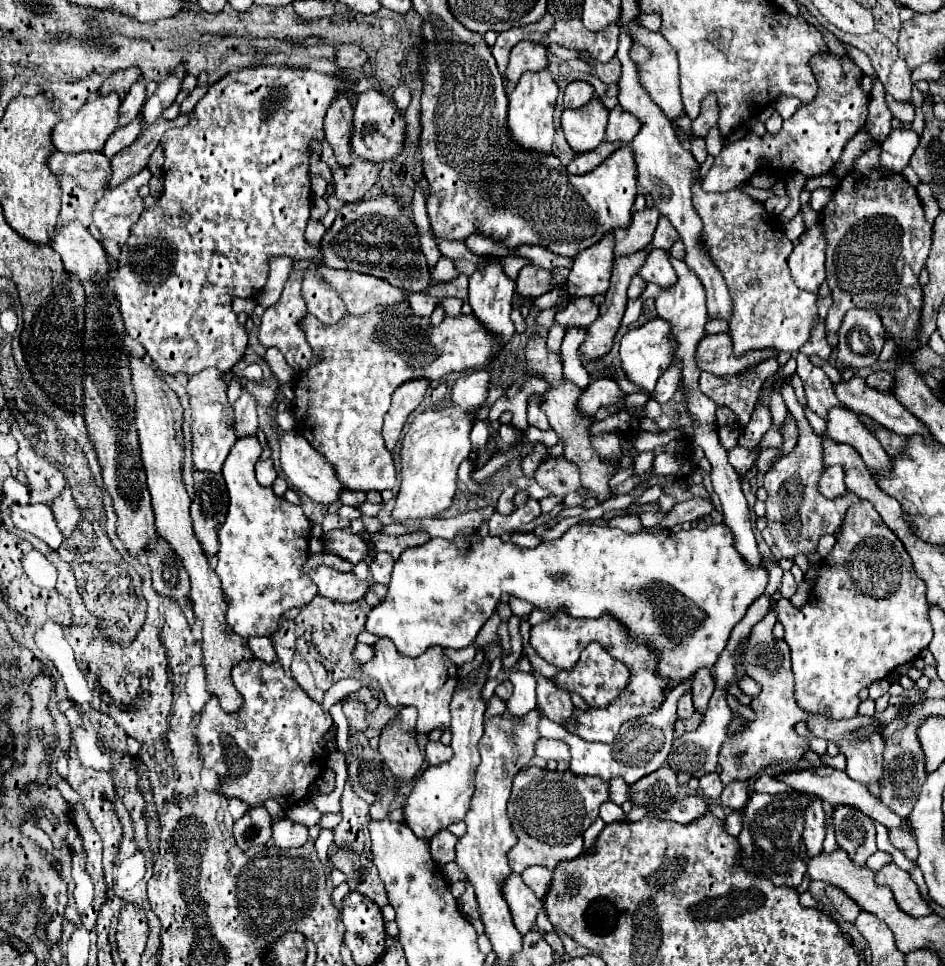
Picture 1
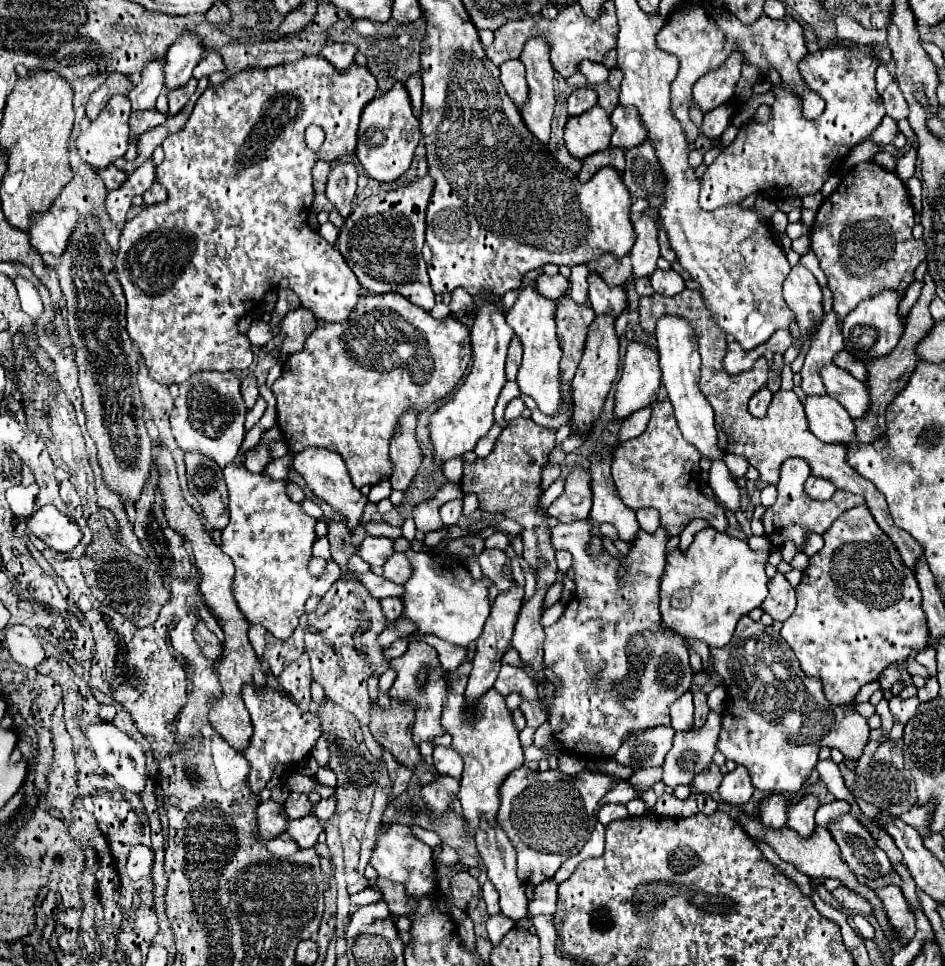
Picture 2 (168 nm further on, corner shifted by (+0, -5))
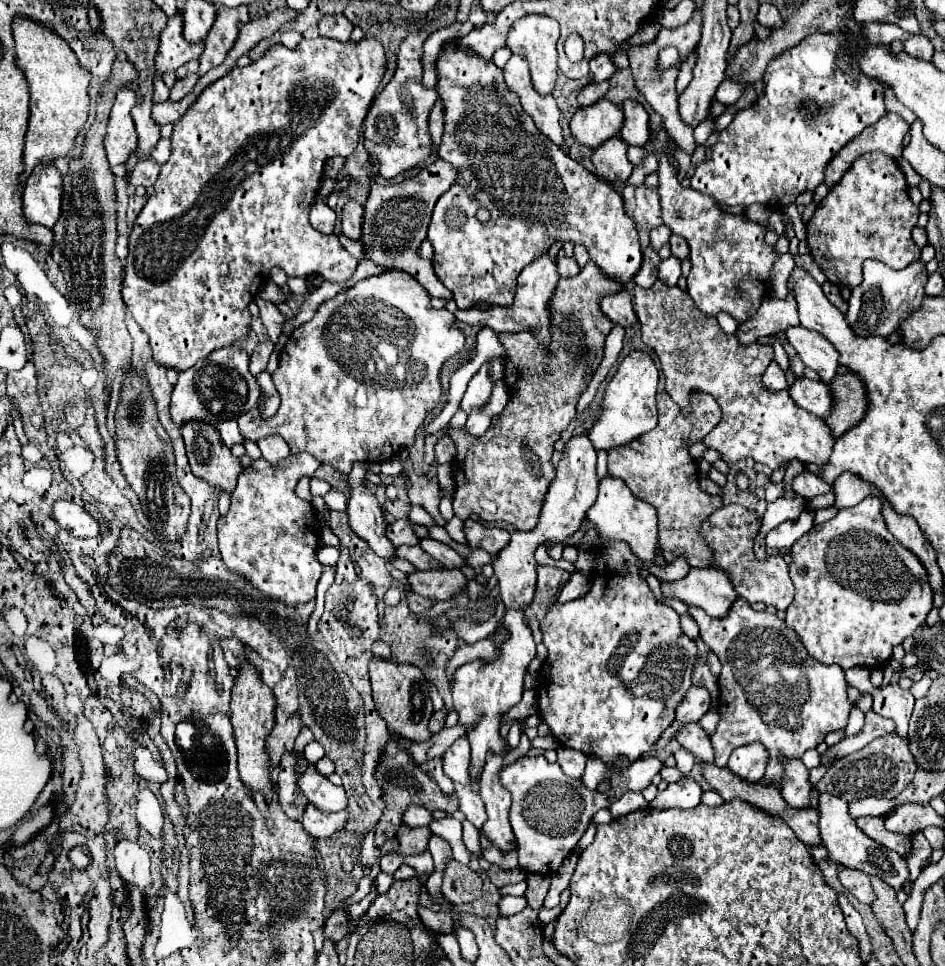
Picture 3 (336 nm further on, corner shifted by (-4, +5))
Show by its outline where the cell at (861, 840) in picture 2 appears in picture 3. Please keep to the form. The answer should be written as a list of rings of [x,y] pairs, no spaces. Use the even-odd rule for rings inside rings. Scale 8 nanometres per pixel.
[[[820,794],[818,812],[820,812],[820,820],[818,820],[820,838],[822,838],[822,846],[828,850],[830,860],[834,860],[836,864],[848,866],[848,868],[862,870],[872,876],[880,876],[880,880],[890,884],[896,892],[906,884],[906,878],[908,878],[906,860],[898,852],[892,852],[892,850],[876,844],[864,832],[860,832],[860,828],[856,826],[856,820],[848,814],[846,800],[842,800],[838,796],[830,796],[830,794]]]

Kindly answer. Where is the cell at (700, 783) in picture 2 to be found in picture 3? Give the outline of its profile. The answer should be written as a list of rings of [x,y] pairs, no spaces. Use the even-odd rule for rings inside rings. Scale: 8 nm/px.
[[[698,722],[696,724],[684,724],[684,728],[680,728],[680,732],[676,732],[674,738],[678,740],[678,744],[682,748],[692,752],[696,756],[696,760],[700,760],[700,762],[712,762],[714,760],[710,736],[702,730],[702,726]]]

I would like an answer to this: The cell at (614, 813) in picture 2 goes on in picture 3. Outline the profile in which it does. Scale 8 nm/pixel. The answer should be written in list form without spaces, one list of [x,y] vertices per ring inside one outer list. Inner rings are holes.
[[[626,792],[620,800],[612,802],[610,804],[610,812],[614,818],[620,818],[624,814],[630,814],[630,812],[636,812],[640,808],[646,808],[648,802],[644,800],[644,796],[640,792]]]

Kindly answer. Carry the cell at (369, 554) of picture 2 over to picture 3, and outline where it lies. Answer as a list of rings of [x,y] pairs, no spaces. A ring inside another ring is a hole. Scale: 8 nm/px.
[[[396,520],[394,524],[388,526],[386,536],[388,536],[388,540],[390,540],[396,548],[402,546],[402,544],[406,544],[406,546],[416,546],[416,544],[420,544],[420,538],[414,534],[410,520]]]

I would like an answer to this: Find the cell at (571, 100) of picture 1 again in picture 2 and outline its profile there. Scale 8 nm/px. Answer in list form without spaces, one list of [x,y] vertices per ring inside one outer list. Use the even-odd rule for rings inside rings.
[[[578,88],[568,96],[568,112],[570,116],[578,116],[586,110],[590,110],[592,106],[596,106],[598,94],[592,88]]]

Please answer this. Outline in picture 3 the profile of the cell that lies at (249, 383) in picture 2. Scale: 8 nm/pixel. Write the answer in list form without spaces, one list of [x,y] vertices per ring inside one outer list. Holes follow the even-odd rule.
[[[270,340],[260,342],[260,344],[254,348],[254,352],[252,352],[252,356],[250,356],[250,372],[252,372],[254,376],[258,376],[262,370],[266,370],[266,364],[268,364],[268,358],[270,358],[272,350],[274,350],[274,344],[272,344]]]

